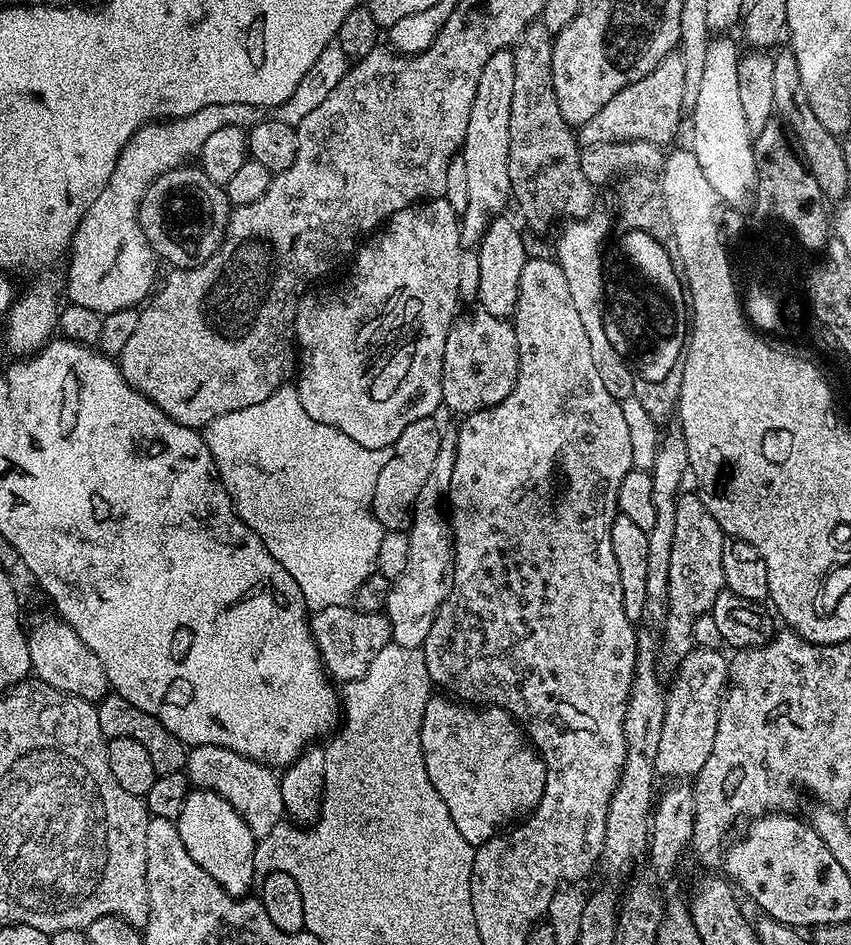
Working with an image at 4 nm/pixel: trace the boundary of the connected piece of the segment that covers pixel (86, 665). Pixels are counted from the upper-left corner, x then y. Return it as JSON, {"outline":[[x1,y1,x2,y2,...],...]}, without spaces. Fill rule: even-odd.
{"outline":[[53,618,53,620,38,621,33,628,31,625,28,645,32,672,39,683,93,702,99,702,109,695,110,685,106,678,106,670,98,654,94,654,94,650,90,650,90,646,86,646,86,642,78,638,76,631,65,620]]}

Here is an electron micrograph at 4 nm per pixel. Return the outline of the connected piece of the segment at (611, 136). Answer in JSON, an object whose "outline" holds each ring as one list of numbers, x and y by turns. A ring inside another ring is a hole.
{"outline":[[654,69,654,73,656,80,633,80,618,90,618,94,614,94,614,98,610,98,610,102,606,102,606,106,602,106,602,110,590,118,590,122,579,125,579,143,595,146,620,144,624,140,645,140,661,146,671,145,680,128,680,111,685,111,686,105,680,97,680,88,672,88,672,84,660,84,660,72]]}

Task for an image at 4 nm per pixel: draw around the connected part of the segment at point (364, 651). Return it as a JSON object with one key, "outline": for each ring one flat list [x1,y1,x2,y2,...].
{"outline":[[348,604,315,609,310,616,310,627,312,643,325,673,339,682,362,678,362,674,370,670,370,662,378,658,378,650,386,647,392,639,392,627,387,615,362,612]]}

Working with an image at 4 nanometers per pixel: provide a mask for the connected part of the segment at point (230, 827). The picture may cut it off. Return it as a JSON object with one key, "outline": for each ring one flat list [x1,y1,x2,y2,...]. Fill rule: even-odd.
{"outline":[[192,790,184,799,180,817,174,821,178,834,186,846,186,854,214,878,230,893,237,898,245,895,244,891,252,884,252,879,257,875,254,870,254,850,256,849,257,836,246,826,246,822,222,798,211,790]]}

